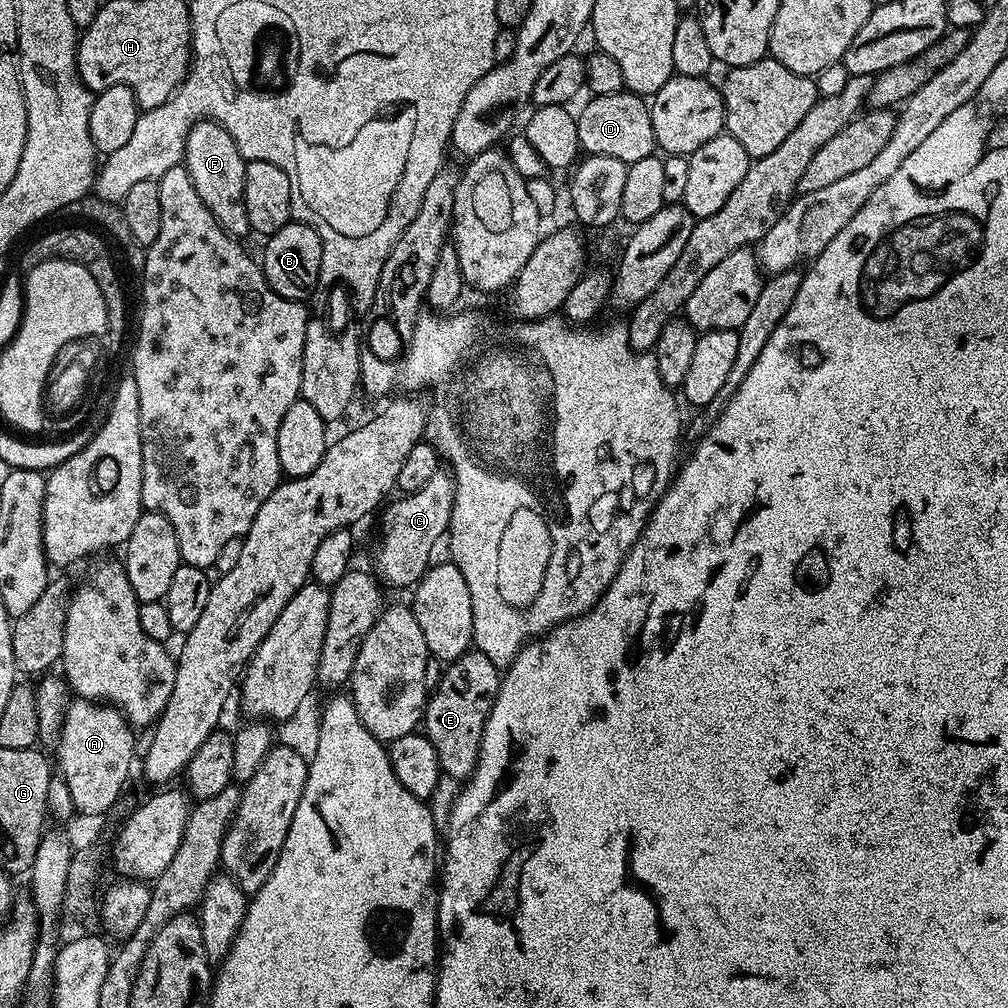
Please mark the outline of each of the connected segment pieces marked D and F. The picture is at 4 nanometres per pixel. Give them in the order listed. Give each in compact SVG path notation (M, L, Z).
M625 90L605 96L593 95L588 99L592 100L585 102L581 112L575 113L578 142L587 155L609 155L629 165L657 151L652 109L645 97Z
M197 120L190 130L184 147L182 167L190 174L190 182L194 182L194 190L198 190L198 198L206 202L206 210L214 214L218 226L226 230L233 238L249 235L250 229L246 218L246 161L238 150L234 138L215 120Z

